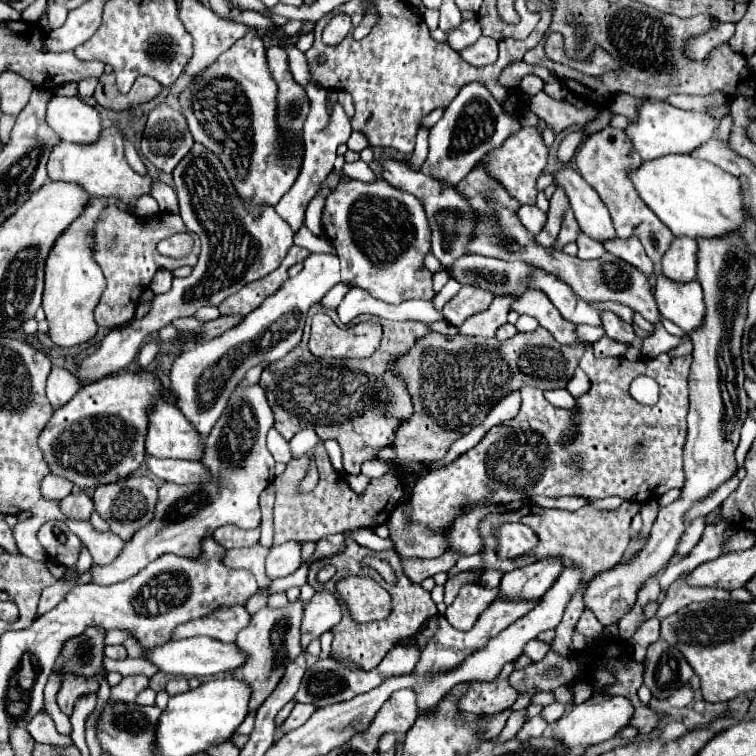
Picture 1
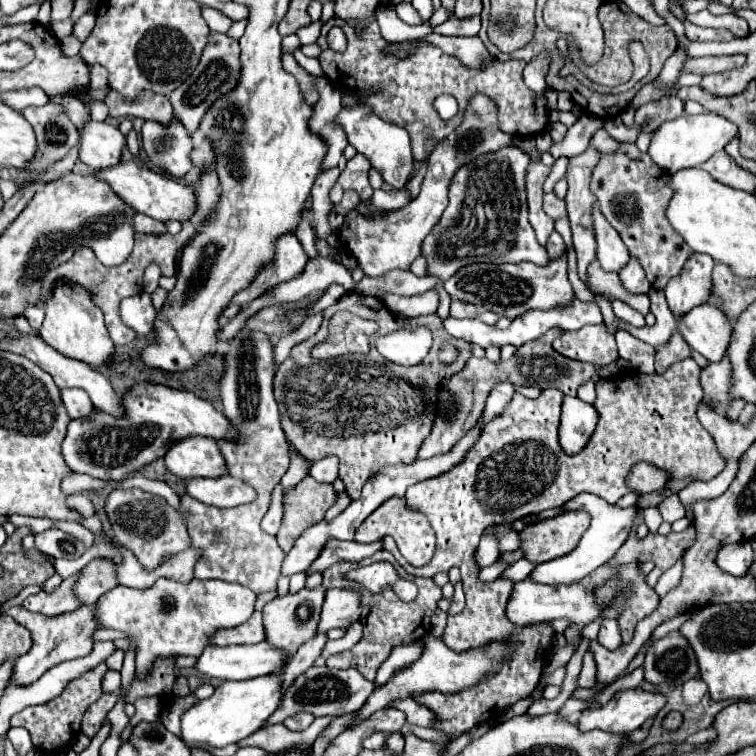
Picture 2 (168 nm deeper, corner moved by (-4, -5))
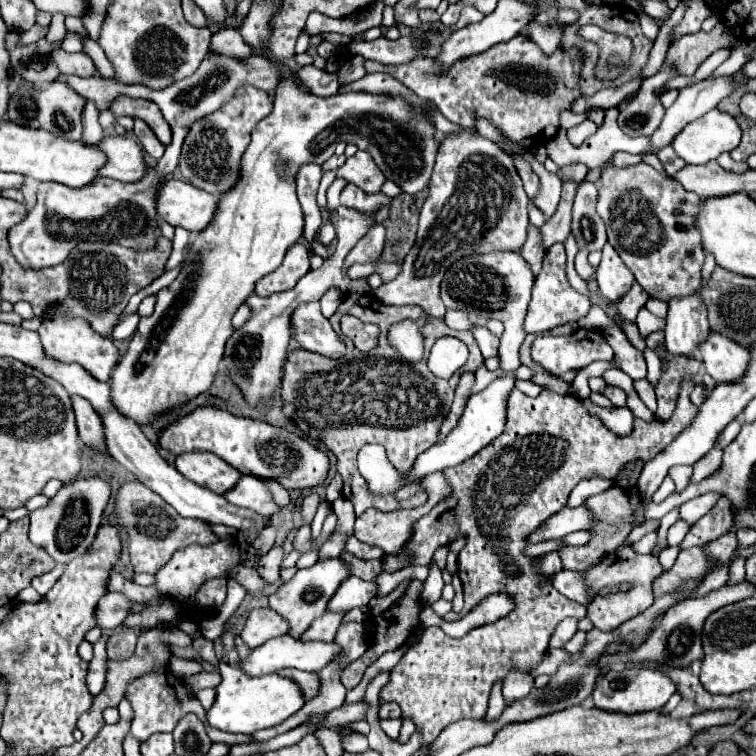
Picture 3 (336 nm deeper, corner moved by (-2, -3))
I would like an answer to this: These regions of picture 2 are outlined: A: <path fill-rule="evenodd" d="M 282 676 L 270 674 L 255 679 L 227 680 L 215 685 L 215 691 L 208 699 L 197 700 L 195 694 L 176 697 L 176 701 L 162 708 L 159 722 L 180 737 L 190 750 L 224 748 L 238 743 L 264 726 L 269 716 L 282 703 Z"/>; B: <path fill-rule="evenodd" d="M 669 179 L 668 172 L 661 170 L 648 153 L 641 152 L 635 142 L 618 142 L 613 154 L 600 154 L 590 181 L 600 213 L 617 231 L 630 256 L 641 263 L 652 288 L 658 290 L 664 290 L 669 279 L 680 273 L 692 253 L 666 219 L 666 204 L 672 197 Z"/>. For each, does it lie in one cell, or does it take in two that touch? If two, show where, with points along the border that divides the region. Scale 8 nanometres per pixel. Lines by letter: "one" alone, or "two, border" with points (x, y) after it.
A: two, border (198, 700), (189, 705), (180, 714), (180, 736)
B: one

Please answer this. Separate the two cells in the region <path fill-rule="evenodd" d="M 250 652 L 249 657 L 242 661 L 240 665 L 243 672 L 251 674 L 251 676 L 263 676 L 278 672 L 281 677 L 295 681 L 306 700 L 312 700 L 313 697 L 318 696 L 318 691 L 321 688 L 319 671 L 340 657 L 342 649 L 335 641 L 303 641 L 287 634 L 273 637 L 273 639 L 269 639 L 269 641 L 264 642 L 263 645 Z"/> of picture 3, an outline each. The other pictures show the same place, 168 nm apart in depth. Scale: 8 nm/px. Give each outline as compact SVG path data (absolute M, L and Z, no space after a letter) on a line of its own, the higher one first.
M287 634L273 637L273 639L269 639L269 641L264 642L263 645L256 647L256 649L250 652L249 657L242 661L240 669L243 669L245 673L251 674L251 676L263 676L286 668L319 674L319 671L324 666L329 665L329 663L340 657L342 649L340 649L340 645L336 644L335 641L303 641L300 638Z
M286 668L280 669L278 675L295 681L295 684L299 685L300 692L304 694L306 700L312 700L313 697L318 696L318 691L321 688L318 674Z

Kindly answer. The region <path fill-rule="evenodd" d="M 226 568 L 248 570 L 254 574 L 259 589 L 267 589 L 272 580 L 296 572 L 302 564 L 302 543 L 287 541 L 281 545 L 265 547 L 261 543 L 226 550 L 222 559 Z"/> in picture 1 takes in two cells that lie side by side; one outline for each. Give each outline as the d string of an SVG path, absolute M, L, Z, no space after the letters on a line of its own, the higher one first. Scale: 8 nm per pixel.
M287 541L273 545L266 559L266 574L270 580L276 580L296 572L302 562L301 542Z
M254 543L253 546L238 549L226 550L222 559L226 568L248 570L254 574L259 589L267 589L272 580L266 574L266 559L270 554L270 547L261 543Z

